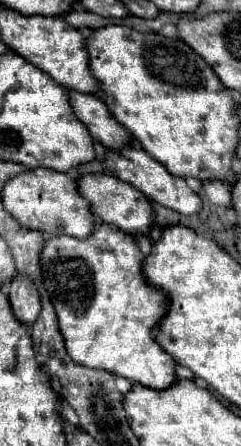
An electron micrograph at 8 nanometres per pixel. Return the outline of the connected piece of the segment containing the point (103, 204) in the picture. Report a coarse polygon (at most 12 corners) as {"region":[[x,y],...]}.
{"region":[[82,175],[78,191],[98,221],[130,235],[154,225],[150,199],[108,175]]}

